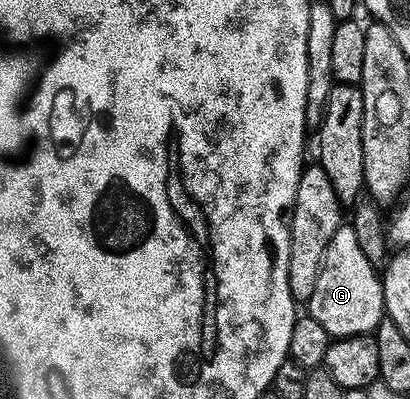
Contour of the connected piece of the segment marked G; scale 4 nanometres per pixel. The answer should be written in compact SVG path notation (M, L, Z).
M342 226L339 230L335 230L334 236L331 237L331 242L327 242L327 250L323 254L323 262L319 270L319 282L315 282L315 294L311 294L311 298L307 302L307 312L308 315L315 318L315 322L319 322L319 326L323 326L323 330L327 330L327 334L331 338L340 338L342 336L368 336L376 333L379 322L386 319L382 273L379 271L378 265L372 264L367 258L367 254L363 254L363 249L359 246L359 238L355 238L355 230L352 226Z

